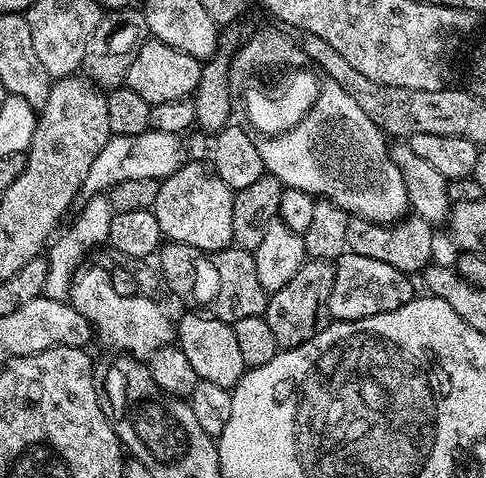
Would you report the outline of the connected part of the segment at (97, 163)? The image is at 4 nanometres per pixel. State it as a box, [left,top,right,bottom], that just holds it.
[82,129,183,193]

